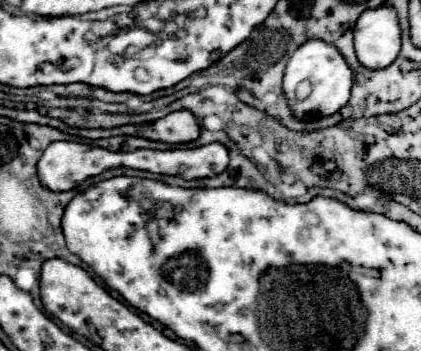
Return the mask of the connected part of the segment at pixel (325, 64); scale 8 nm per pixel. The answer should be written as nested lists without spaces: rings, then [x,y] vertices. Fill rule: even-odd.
[[[307,40],[303,46],[295,50],[291,60],[287,62],[285,76],[283,76],[283,92],[287,98],[287,104],[297,120],[305,118],[315,118],[315,116],[331,116],[339,112],[347,100],[349,100],[349,90],[353,84],[353,72],[347,66],[345,58],[339,54],[339,50],[331,44],[325,44],[321,40]],[[309,80],[311,82],[311,94],[305,100],[295,98],[295,88],[299,82]]]

